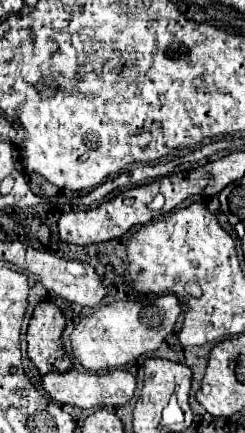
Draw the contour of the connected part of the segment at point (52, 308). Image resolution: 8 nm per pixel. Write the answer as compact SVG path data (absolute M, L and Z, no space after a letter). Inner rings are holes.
M42 301L34 309L26 339L28 339L28 357L38 367L40 375L52 371L64 373L74 367L72 359L66 357L62 345L64 327L66 327L66 317L54 303Z

